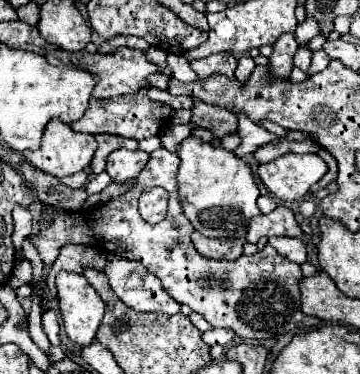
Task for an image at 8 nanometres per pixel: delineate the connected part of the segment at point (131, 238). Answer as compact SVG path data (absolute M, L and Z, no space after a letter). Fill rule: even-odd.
M164 147L156 149L154 153L150 153L148 165L136 177L134 189L98 207L82 211L54 211L52 223L40 229L34 237L30 237L30 243L38 249L46 265L52 265L60 249L70 243L96 247L122 259L138 261L162 281L166 293L172 299L204 315L212 327L232 329L242 339L270 339L282 335L284 331L294 331L300 325L320 325L316 317L306 317L300 311L300 265L280 257L270 243L264 247L264 251L258 251L252 257L242 255L234 261L206 259L194 249L190 241L194 229L190 227L190 221L182 215L182 207L178 203L178 163L180 159L176 153L170 153ZM152 185L164 187L170 193L168 215L156 225L146 223L138 213L138 197L144 189Z

